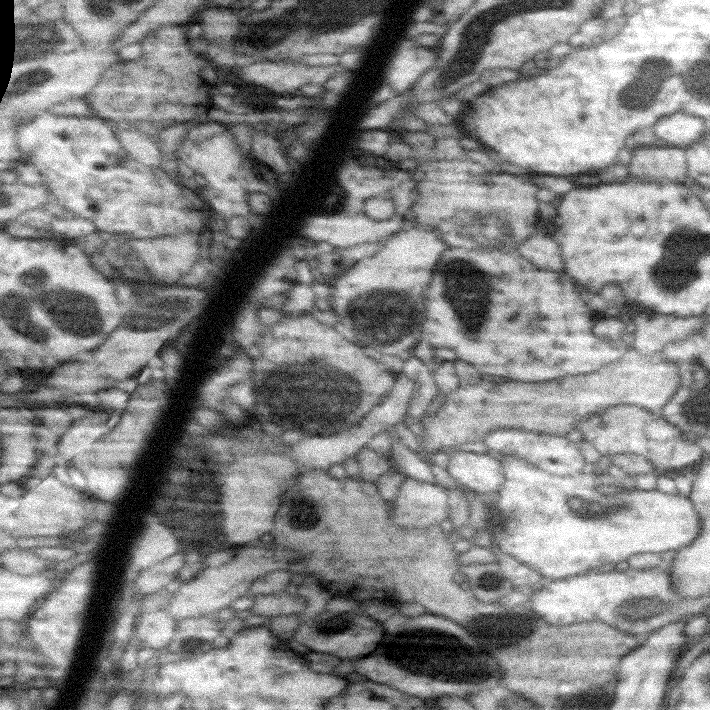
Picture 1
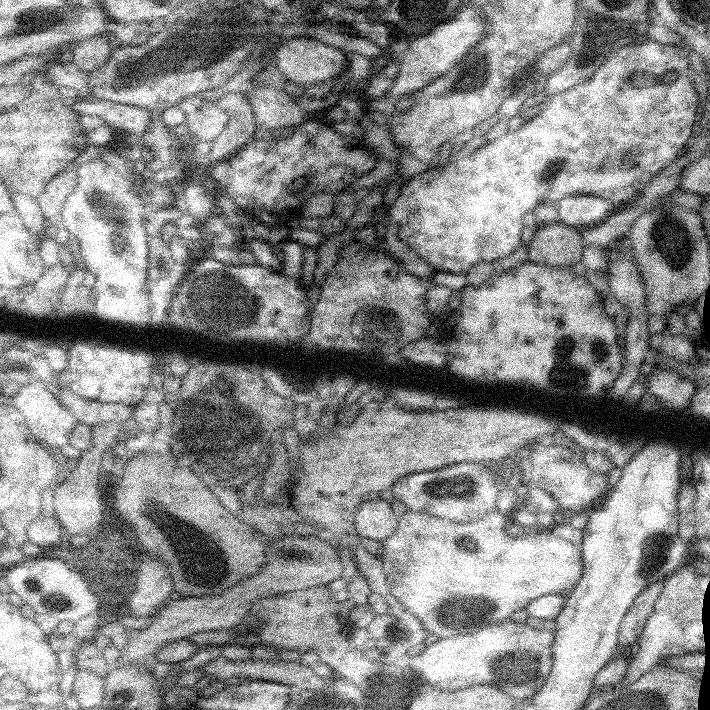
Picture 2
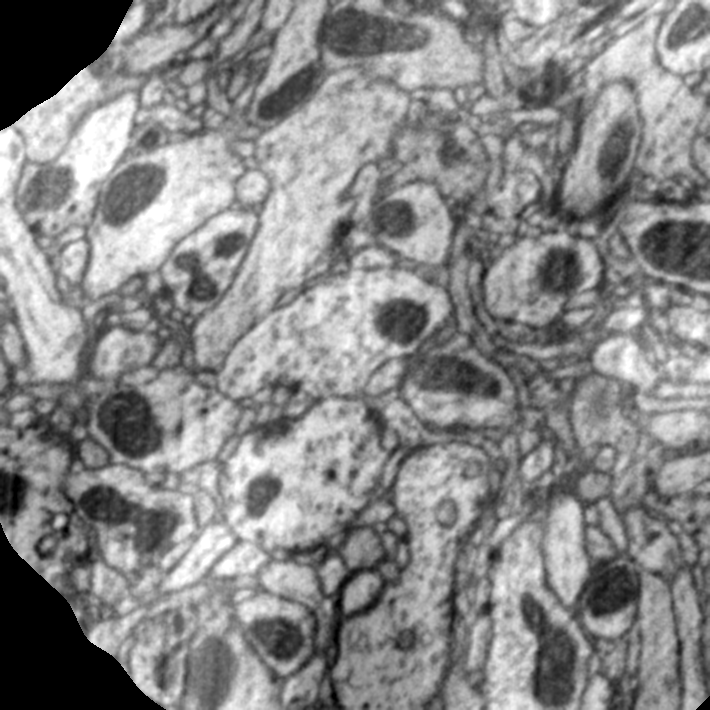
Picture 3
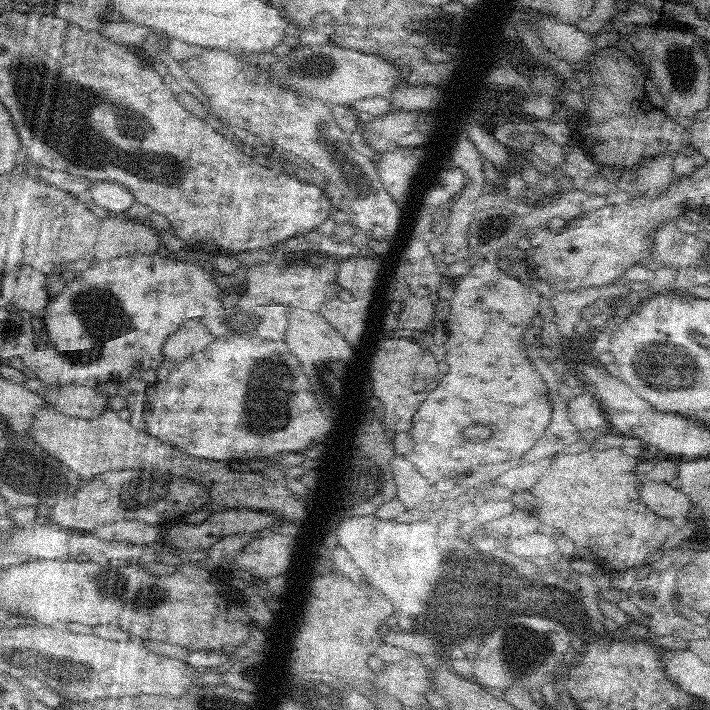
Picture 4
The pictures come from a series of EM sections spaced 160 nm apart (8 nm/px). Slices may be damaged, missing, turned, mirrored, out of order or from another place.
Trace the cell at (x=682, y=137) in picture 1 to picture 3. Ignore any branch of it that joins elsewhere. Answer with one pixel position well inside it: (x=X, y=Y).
(x=364, y=588)

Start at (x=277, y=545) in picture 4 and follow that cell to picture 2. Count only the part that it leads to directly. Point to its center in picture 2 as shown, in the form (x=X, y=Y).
(x=376, y=520)

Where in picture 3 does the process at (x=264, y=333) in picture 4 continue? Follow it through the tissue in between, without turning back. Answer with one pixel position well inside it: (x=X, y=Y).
(x=453, y=385)

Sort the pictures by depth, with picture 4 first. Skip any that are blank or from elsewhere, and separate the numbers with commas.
4, 1, 2, 3

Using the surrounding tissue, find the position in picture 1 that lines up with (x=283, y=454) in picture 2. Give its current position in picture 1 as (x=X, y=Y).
(x=374, y=412)

